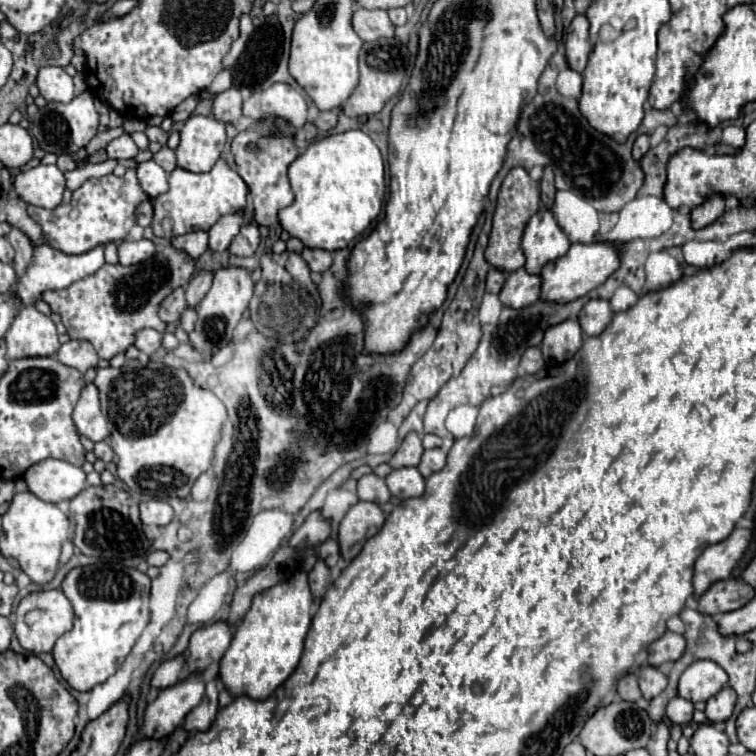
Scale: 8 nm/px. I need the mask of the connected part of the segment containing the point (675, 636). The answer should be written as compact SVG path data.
M667 631L663 637L653 641L649 647L649 663L659 667L665 661L677 661L685 653L685 637L673 631Z

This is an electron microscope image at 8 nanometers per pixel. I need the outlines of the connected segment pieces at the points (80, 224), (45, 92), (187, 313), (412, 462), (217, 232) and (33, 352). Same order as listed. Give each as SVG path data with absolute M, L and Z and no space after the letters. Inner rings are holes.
M127 169L123 177L105 175L99 179L87 179L79 189L73 191L69 205L59 205L55 209L41 209L35 205L27 207L31 219L43 229L45 241L53 249L61 249L69 255L81 255L97 245L107 245L111 241L123 241L131 227L135 225L133 211L145 199L145 191L137 183L135 169Z
M41 67L37 75L37 87L47 101L69 103L75 97L73 79L61 67Z
M185 307L185 311L181 313L181 327L189 333L193 329L193 325L195 325L195 319L197 319L195 309L193 307Z
M409 433L401 447L395 451L395 455L391 457L389 465L393 469L401 469L401 467L417 467L423 455L423 443L421 443L421 435L419 433Z
M237 211L231 215L221 217L211 229L209 229L209 249L223 253L229 249L233 237L237 237L239 229L243 227L243 217L245 211Z
M33 305L23 307L13 319L9 331L5 333L7 359L21 357L49 357L61 347L55 323L51 317L37 311Z

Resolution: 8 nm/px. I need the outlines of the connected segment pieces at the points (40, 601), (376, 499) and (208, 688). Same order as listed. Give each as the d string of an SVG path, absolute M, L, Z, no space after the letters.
M51 589L51 591L31 593L23 597L15 609L15 635L25 651L31 651L35 655L51 653L57 637L73 627L73 619L75 619L73 607L69 599L63 595L63 591Z
M375 473L371 475L363 475L359 481L357 481L357 495L361 501L373 501L377 505L383 505L389 501L391 493L385 485L385 481L381 477L377 477Z
M217 679L209 681L205 685L205 697L203 701L185 717L185 723L183 727L187 731L205 731L211 727L215 715L217 715L217 709L219 709L219 703L217 703L217 697L219 697L219 691L217 691Z

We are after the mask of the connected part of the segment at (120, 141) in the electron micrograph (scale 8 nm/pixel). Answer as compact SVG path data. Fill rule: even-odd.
M121 135L121 137L113 139L105 147L105 151L107 151L109 159L133 159L139 153L137 145L133 143L133 139L129 135Z

